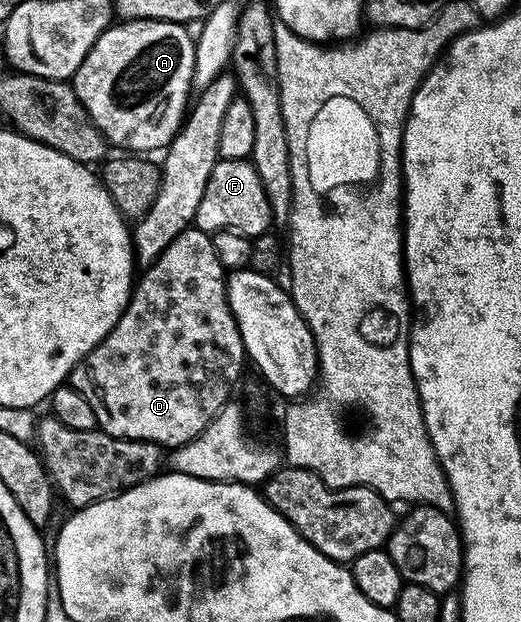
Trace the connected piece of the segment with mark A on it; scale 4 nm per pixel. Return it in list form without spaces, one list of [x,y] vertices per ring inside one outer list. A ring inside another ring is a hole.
[[[158,20],[117,21],[98,36],[94,48],[82,60],[75,78],[71,79],[78,100],[86,108],[90,120],[113,147],[121,146],[124,152],[163,151],[172,143],[172,137],[184,125],[190,110],[188,93],[193,93],[192,77],[196,44],[187,29],[179,22],[159,22]]]

